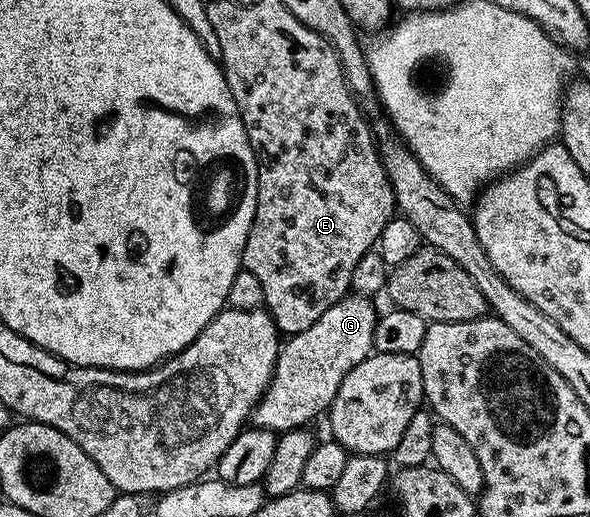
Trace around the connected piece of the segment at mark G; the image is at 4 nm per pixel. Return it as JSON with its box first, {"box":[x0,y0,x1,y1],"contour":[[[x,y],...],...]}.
{"box":[251,295,378,435],"contour":[[[345,295],[341,301],[334,303],[314,327],[306,327],[306,331],[291,334],[281,344],[280,354],[276,360],[276,366],[272,372],[272,382],[268,389],[260,396],[260,401],[252,411],[251,420],[261,429],[270,429],[279,435],[288,429],[299,429],[311,426],[316,416],[327,414],[332,406],[334,395],[338,395],[338,387],[342,387],[342,379],[358,367],[367,357],[371,357],[374,350],[374,327],[378,316],[378,309],[375,309],[373,302],[366,297]]]}

